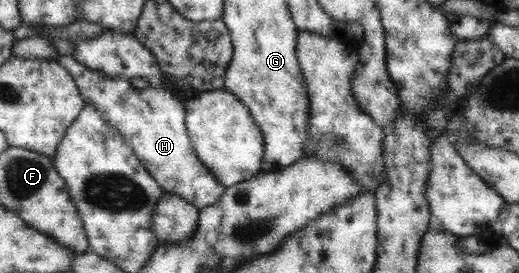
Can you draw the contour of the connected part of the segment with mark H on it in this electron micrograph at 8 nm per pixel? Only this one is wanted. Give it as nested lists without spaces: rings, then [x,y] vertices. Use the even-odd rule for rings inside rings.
[[[58,55],[56,61],[70,73],[79,88],[82,100],[90,103],[114,128],[118,134],[133,148],[134,154],[142,163],[142,166],[150,173],[150,176],[163,188],[166,193],[181,196],[196,208],[204,208],[216,204],[224,194],[225,186],[220,184],[211,174],[207,166],[198,158],[192,141],[190,140],[187,126],[185,125],[185,105],[171,90],[153,86],[146,87],[142,91],[133,89],[128,80],[123,78],[110,78],[103,72],[92,71],[79,64],[70,55]]]

